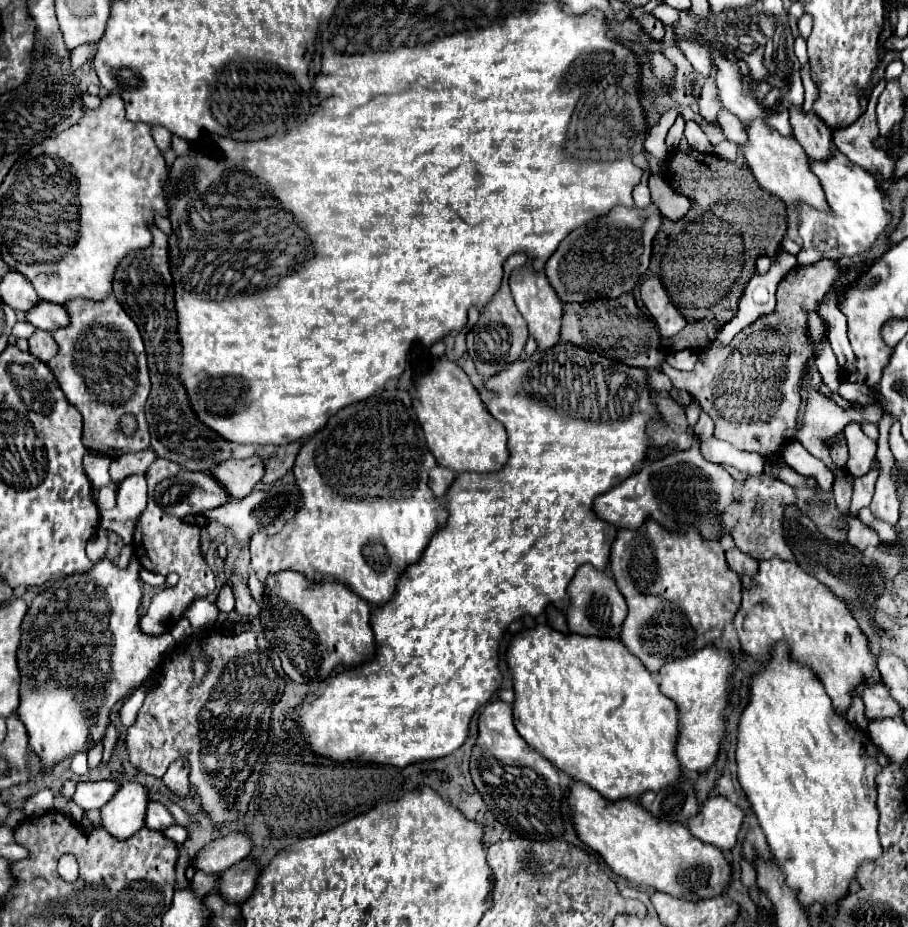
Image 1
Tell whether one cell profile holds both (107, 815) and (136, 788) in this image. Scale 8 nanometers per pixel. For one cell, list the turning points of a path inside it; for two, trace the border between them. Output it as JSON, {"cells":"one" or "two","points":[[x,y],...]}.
{"cells":"one","points":[[112,817],[117,809]]}

